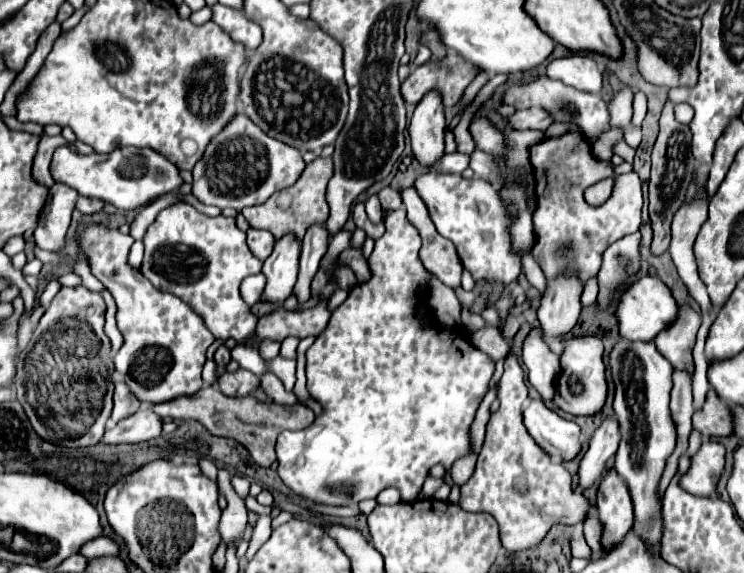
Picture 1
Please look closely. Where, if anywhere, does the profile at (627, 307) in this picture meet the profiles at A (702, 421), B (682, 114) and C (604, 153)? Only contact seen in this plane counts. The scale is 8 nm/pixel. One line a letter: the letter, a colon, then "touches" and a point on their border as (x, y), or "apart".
A: apart
B: apart
C: apart

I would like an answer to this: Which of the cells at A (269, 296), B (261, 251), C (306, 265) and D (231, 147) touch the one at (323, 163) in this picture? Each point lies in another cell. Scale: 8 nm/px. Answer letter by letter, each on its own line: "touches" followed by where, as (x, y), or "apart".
A: touches (290, 236)
B: touches (265, 230)
C: touches (308, 229)
D: touches (274, 192)

